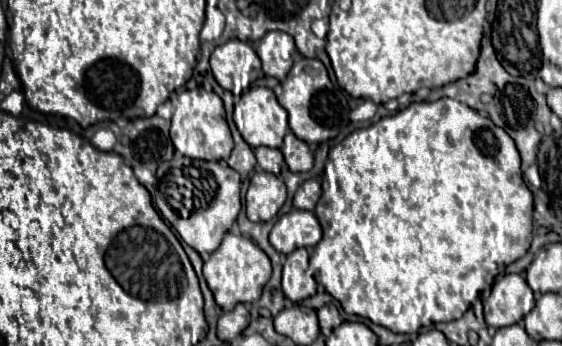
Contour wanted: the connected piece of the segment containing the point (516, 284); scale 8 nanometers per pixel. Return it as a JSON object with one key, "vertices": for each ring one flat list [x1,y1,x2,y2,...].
{"vertices":[[505,274,493,284,491,296,485,302,487,326,505,328,521,322,535,306,533,291,521,274]]}

